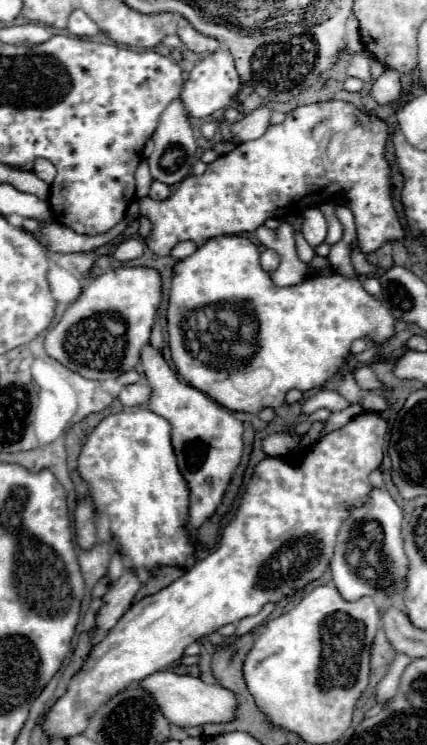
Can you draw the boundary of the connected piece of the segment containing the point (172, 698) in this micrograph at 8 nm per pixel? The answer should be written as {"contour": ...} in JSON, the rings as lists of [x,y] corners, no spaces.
{"contour":[[[158,670],[156,674],[144,678],[138,686],[144,688],[154,698],[154,702],[160,706],[160,712],[168,718],[168,722],[180,728],[202,726],[210,722],[228,722],[234,716],[236,698],[230,690],[224,690],[218,684],[206,684],[200,678],[194,678],[188,674],[180,676],[170,670]]]}

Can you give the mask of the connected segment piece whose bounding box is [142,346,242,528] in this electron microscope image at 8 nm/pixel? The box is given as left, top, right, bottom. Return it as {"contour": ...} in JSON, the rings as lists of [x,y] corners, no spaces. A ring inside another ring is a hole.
{"contour":[[[152,346],[142,352],[142,366],[148,386],[152,388],[152,396],[146,408],[170,422],[172,446],[178,456],[178,466],[190,488],[188,526],[200,528],[202,522],[216,512],[236,466],[240,464],[242,422],[204,392],[180,380],[178,374],[164,362],[162,354]]]}

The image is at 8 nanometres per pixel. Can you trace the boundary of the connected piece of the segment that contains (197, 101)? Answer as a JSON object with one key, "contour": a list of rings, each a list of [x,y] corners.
{"contour":[[[216,50],[210,56],[202,58],[190,72],[190,78],[184,82],[182,88],[182,102],[186,106],[186,112],[194,118],[206,118],[210,114],[214,114],[220,108],[230,106],[230,102],[236,98],[236,94],[240,92],[240,76],[236,72],[234,66],[234,58],[230,54],[230,50]]]}

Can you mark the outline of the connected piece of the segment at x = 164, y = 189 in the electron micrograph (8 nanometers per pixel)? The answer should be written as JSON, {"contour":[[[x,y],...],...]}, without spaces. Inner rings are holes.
{"contour":[[[154,180],[154,182],[152,182],[152,188],[150,188],[150,198],[164,200],[164,198],[168,198],[168,196],[170,196],[170,190],[172,190],[172,188],[170,188],[168,184]]]}

